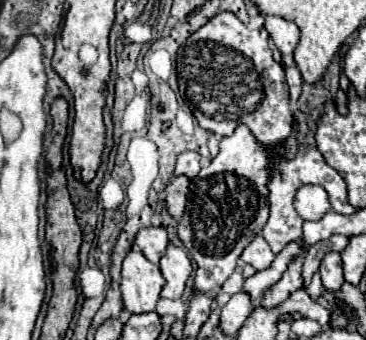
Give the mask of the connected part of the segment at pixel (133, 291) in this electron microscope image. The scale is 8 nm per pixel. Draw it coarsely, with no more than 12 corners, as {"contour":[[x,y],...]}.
{"contour":[[131,249],[121,267],[129,313],[155,311],[161,269]]}

